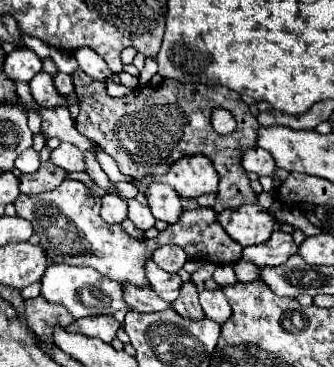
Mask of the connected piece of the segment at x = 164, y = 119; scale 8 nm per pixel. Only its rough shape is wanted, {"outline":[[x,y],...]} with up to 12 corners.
{"outline":[[73,73],[79,133],[133,179],[185,155],[219,173],[213,209],[257,203],[245,151],[211,129],[229,89],[165,79],[127,97]]}

